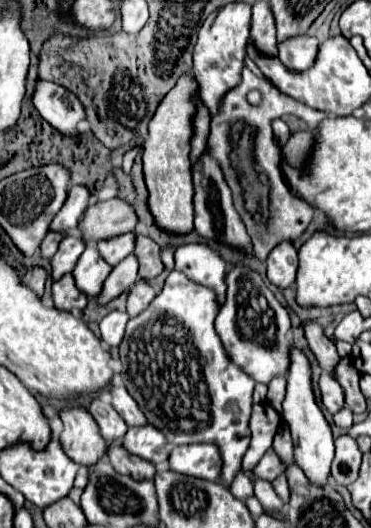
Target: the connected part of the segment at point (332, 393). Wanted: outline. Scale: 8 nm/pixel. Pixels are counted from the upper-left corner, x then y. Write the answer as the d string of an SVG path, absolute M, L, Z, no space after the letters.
M323 371L323 373L321 373L321 379L319 379L319 389L321 389L323 405L325 405L331 413L337 413L341 407L345 407L343 387L337 383L337 379L335 379L333 375L327 375L327 373Z

